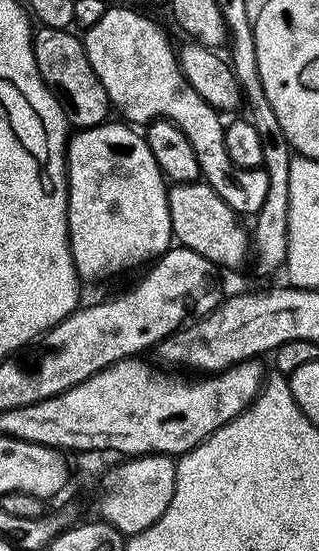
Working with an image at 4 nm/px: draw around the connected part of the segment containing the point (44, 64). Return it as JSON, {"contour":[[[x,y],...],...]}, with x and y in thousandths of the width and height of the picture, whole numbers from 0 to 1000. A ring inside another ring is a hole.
{"contour":[[[119,51],[103,67],[103,105],[116,111],[116,127],[141,152],[179,171],[182,183],[201,191],[219,229],[282,234],[329,225],[348,205],[342,174],[276,113],[251,65],[238,67],[229,56],[197,53]]]}

